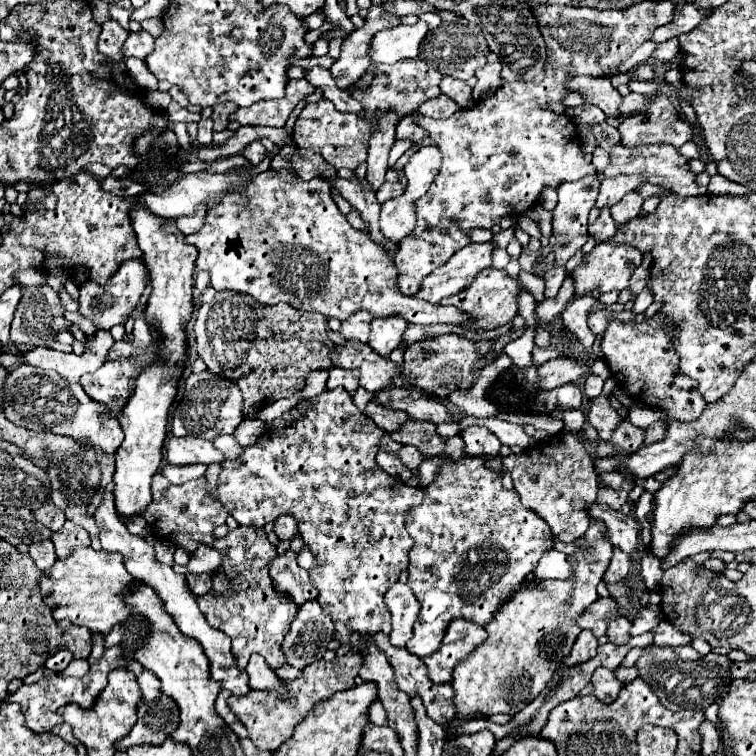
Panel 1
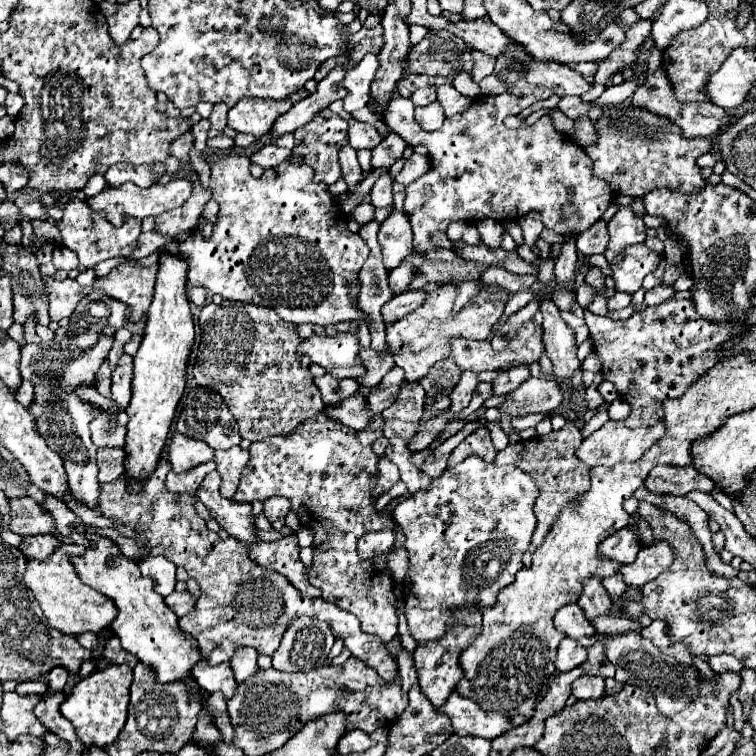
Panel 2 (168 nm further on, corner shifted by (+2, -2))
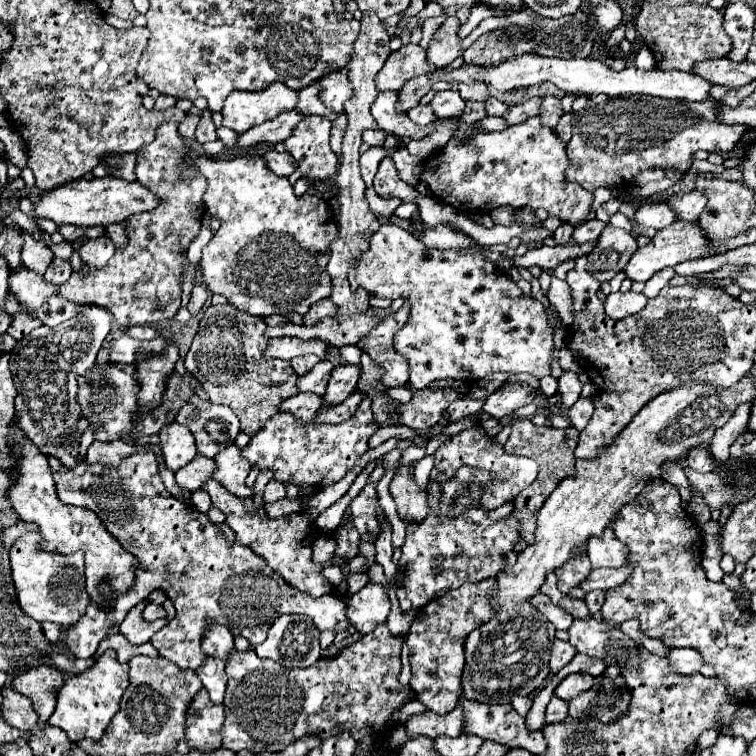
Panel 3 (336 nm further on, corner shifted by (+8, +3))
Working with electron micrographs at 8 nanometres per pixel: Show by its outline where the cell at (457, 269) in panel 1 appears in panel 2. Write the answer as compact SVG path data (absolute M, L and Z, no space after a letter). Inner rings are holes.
M406 291L406 293L394 295L382 307L382 321L388 325L388 323L394 323L394 321L402 319L406 313L414 311L416 307L420 307L424 299L426 299L426 293L424 291Z

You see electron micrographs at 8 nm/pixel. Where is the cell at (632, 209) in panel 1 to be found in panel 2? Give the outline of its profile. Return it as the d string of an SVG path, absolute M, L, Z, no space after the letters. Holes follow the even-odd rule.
M620 207L618 213L608 221L610 243L604 251L604 257L610 265L618 265L620 257L624 257L624 249L636 243L644 243L646 227L644 221L638 219L628 207Z

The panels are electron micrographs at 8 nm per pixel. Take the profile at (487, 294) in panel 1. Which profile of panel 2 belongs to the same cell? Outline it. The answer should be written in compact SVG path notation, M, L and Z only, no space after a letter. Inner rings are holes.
M442 285L434 291L428 293L424 299L424 305L420 309L414 309L408 313L408 317L402 317L400 321L392 323L386 327L386 347L392 349L394 363L404 369L404 377L408 381L420 381L428 369L444 359L450 353L450 339L452 337L464 337L464 339L488 339L494 323L502 317L504 313L504 301L486 301L486 295L480 293L476 301L472 301L468 307L458 311L456 315L452 313L456 297L456 287L454 285Z

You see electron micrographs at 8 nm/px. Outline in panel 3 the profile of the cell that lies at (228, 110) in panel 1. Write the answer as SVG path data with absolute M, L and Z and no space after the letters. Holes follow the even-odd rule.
M206 108L202 112L202 120L200 120L198 128L196 128L196 140L200 144L204 144L204 142L212 142L216 138L218 136L216 136L216 126L214 126L214 120L212 120L212 112Z

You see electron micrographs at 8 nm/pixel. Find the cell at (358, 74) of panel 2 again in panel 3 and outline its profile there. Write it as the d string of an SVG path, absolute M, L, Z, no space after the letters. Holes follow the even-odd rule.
M326 74L320 80L320 100L336 112L344 110L344 102L350 100L350 96L354 96L352 84L346 76L334 76L334 74Z

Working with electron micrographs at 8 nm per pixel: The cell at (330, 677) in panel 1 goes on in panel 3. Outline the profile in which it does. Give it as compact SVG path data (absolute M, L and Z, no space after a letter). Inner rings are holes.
M386 624L376 626L374 632L364 634L358 642L340 650L334 658L320 658L308 668L284 668L274 660L262 660L256 656L254 650L248 652L234 652L234 656L226 662L228 688L224 696L226 708L226 722L222 726L222 746L240 752L250 750L252 754L260 752L280 752L294 740L306 734L318 734L322 738L334 736L342 730L348 730L354 740L362 736L386 738L386 722L396 706L410 700L412 690L398 682L400 676L400 638L394 636Z

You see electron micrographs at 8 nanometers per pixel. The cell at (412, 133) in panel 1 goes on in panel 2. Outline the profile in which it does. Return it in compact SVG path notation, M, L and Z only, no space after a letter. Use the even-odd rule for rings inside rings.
M390 133L380 145L372 149L372 169L378 167L392 167L396 159L402 157L402 151L406 149L406 141L402 137L396 137L396 133Z

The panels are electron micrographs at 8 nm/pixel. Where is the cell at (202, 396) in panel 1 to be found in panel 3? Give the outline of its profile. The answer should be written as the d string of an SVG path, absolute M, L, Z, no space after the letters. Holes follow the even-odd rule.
M192 396L176 414L176 422L190 428L196 438L198 452L214 458L218 452L234 444L240 422L228 406L212 404L200 396Z

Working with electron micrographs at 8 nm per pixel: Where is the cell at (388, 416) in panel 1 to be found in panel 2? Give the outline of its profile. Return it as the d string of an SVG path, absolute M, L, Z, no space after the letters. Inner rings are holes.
M354 393L352 397L344 399L336 409L326 407L322 413L328 419L340 421L340 423L344 423L344 425L348 425L352 429L364 429L364 427L368 427L370 419L372 419L372 413L364 411L364 403L366 403L366 397Z

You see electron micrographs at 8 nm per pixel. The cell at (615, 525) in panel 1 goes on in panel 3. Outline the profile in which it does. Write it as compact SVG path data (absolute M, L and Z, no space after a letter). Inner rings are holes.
M606 528L602 538L590 538L586 552L592 562L592 568L620 568L628 560L628 548L614 536L612 528Z

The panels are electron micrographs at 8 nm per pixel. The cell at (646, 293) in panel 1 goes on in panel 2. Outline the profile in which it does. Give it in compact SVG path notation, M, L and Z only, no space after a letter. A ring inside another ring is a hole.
M659 285L653 289L646 291L644 303L647 306L655 306L670 299L676 293L675 289L666 285Z

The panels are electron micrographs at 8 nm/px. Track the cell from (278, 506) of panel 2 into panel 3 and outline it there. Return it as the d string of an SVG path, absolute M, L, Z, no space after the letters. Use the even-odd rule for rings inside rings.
M270 480L266 484L266 490L264 490L264 502L266 504L272 504L272 502L278 502L286 496L286 488L282 484L278 484L276 480Z

